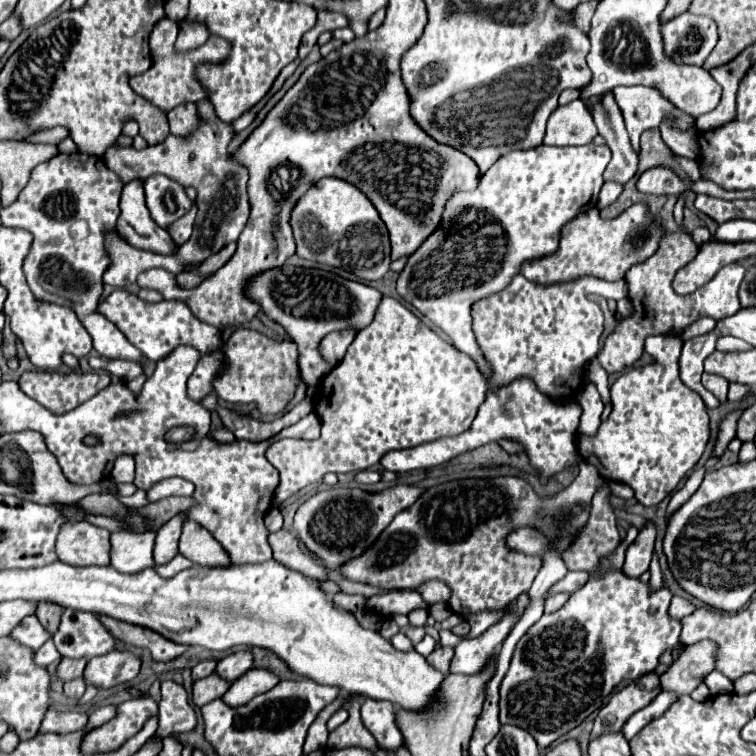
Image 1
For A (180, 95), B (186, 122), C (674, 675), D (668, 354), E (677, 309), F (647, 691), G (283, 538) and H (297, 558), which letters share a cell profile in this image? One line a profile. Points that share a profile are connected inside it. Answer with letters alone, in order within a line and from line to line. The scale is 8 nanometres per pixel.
A
B
C
D
E
F
G H

